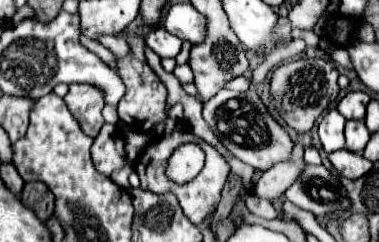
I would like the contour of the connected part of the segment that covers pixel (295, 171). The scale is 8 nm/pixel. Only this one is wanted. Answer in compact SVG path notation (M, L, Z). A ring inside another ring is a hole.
M297 143L293 147L293 159L285 163L275 163L271 169L267 169L257 181L257 185L253 187L253 193L267 201L279 199L291 187L291 183L295 183L295 179L301 175L303 165L305 165L303 147Z

